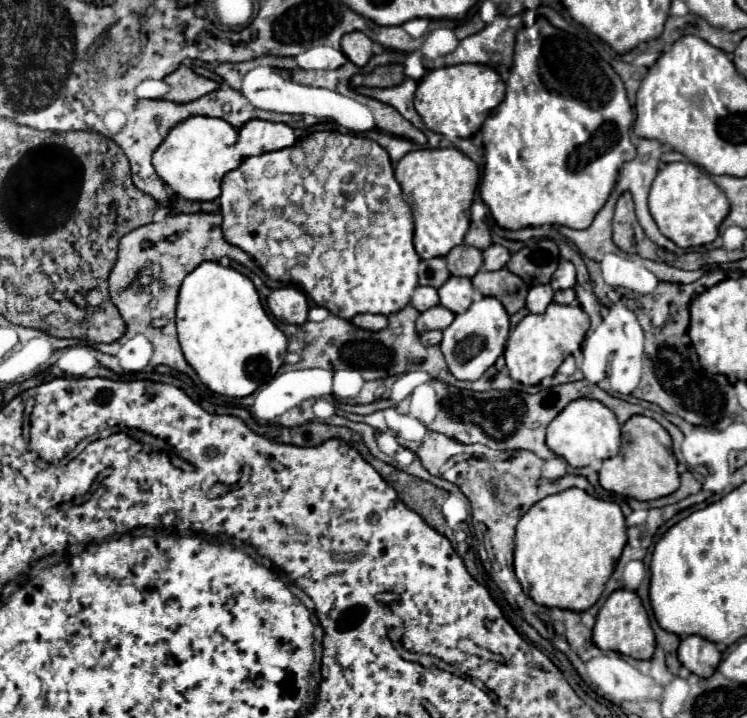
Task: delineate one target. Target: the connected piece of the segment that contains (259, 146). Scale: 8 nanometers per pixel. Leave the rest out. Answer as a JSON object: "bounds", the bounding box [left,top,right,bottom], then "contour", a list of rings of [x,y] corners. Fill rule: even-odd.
{"bounds":[236,120,296,158],"contour":[[[250,120],[238,130],[236,150],[242,158],[282,150],[296,144],[296,134],[288,124]]]}

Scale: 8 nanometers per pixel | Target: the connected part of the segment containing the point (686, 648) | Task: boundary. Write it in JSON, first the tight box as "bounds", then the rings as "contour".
{"bounds":[678,636,722,678],"contour":[[[684,636],[678,646],[678,658],[696,676],[710,678],[722,660],[722,652],[702,636]]]}

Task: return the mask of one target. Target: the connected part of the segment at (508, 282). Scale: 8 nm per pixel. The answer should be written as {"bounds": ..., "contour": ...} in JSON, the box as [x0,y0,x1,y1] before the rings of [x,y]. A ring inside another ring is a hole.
{"bounds":[472,268,528,314],"contour":[[[506,268],[496,270],[496,272],[480,270],[472,278],[472,284],[474,284],[474,290],[478,290],[482,296],[498,298],[508,314],[514,314],[520,308],[524,308],[524,300],[526,300],[526,294],[528,294],[528,284],[522,278],[514,276]]]}

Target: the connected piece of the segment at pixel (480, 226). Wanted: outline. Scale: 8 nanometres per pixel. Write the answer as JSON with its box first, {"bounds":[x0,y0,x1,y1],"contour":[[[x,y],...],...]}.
{"bounds":[464,222,492,250],"contour":[[[472,222],[470,224],[470,230],[468,230],[466,238],[464,238],[464,244],[466,246],[474,246],[478,250],[486,250],[492,244],[490,232],[488,232],[486,224],[484,222]]]}

